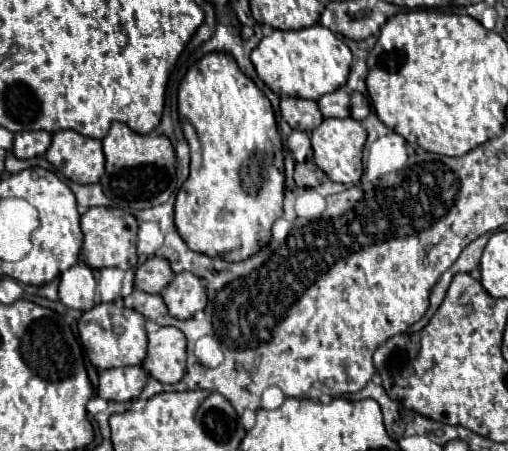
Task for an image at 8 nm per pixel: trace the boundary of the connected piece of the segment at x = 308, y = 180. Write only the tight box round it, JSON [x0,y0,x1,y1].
[293,160,325,188]

